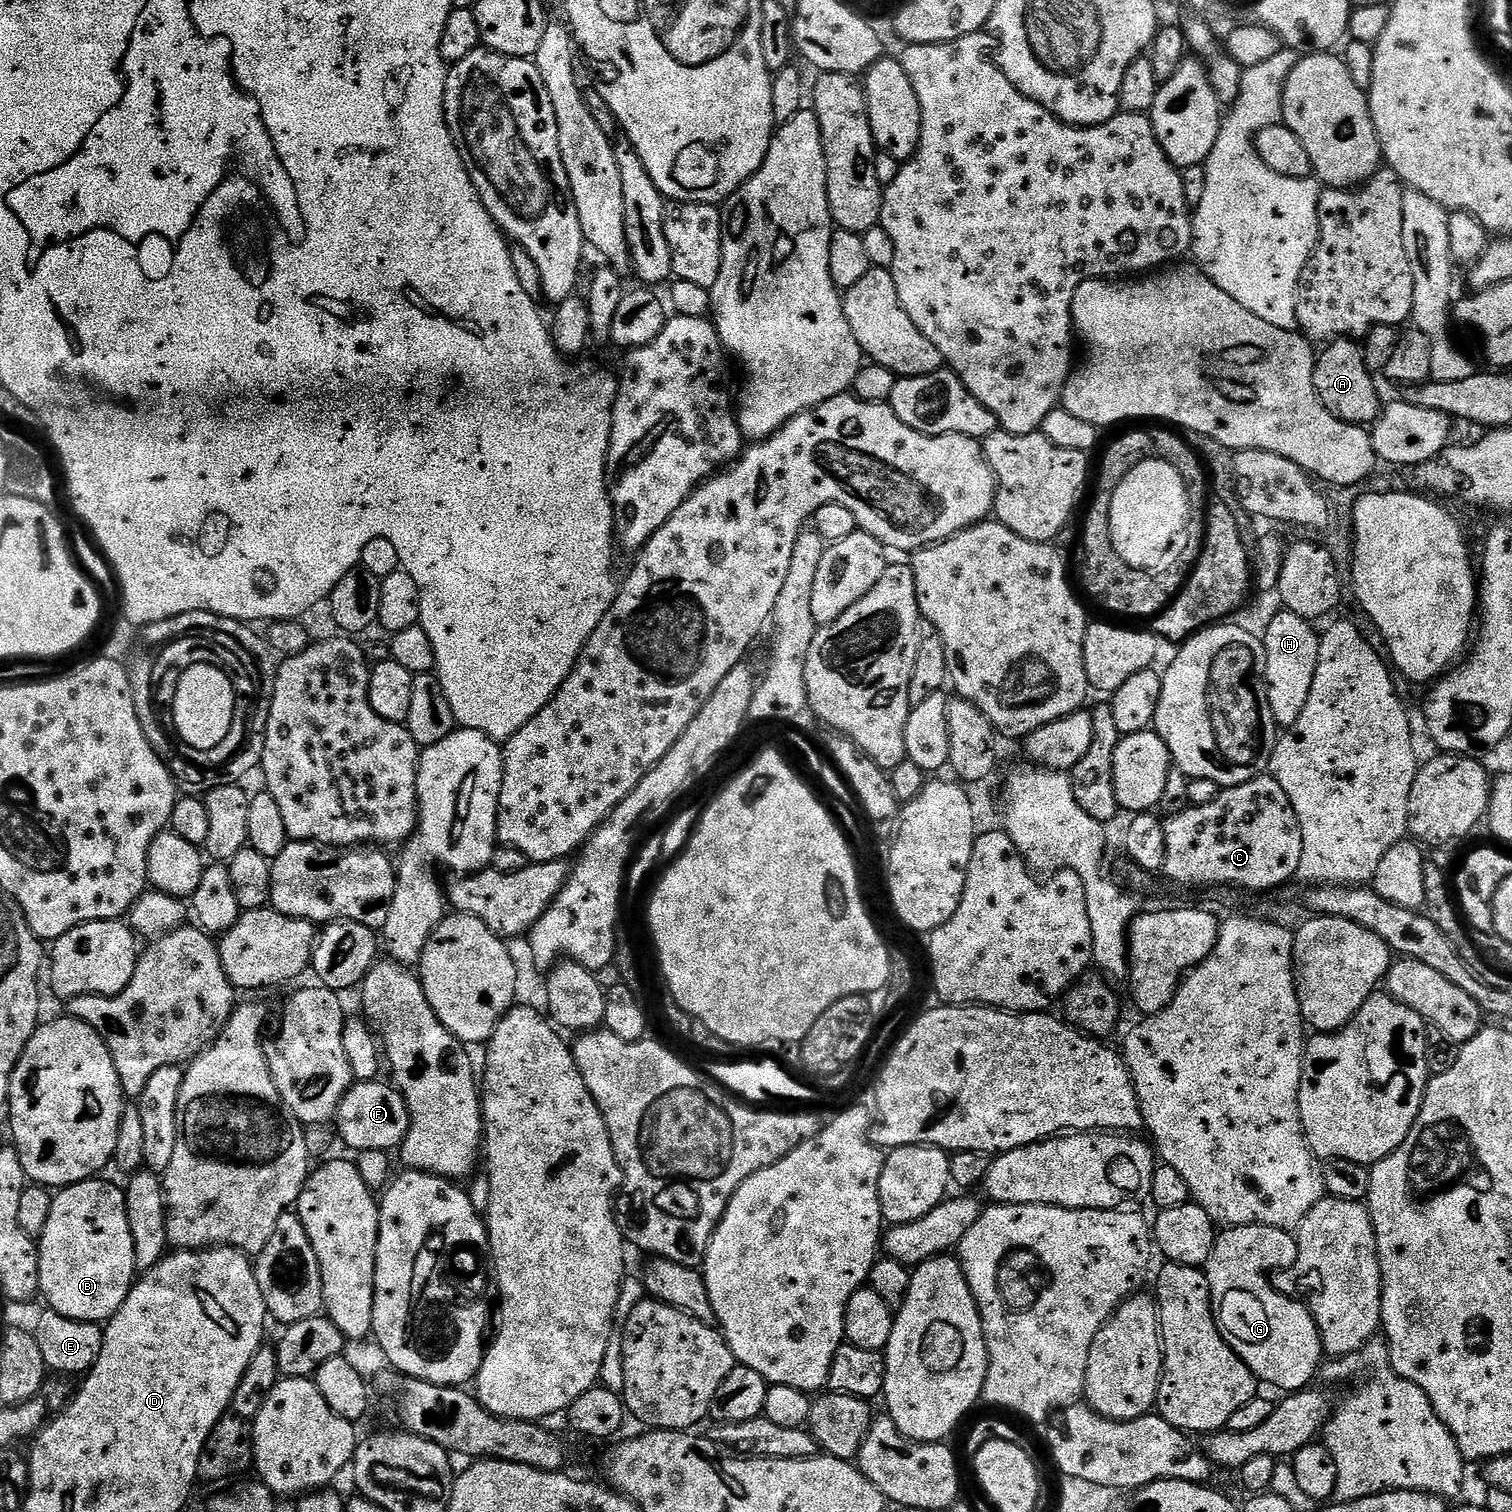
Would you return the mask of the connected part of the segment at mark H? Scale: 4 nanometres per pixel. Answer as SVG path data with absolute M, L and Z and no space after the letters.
M1287 610L1280 613L1262 632L1264 653L1266 654L1266 674L1264 682L1268 686L1270 714L1274 714L1277 725L1287 730L1298 722L1302 710L1306 706L1306 698L1310 698L1310 686L1314 686L1314 670L1318 670L1318 650L1320 636L1313 625L1298 614Z

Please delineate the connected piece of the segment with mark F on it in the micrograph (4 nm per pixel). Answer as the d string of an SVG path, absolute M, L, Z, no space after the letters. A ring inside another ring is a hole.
M382 1080L357 1081L343 1096L336 1112L334 1130L350 1148L359 1152L399 1149L409 1130L409 1108L399 1089L388 1084L382 1083Z

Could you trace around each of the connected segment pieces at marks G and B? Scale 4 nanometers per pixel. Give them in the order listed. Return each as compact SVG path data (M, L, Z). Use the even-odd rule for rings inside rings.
M1274 1226L1225 1227L1217 1235L1216 1245L1206 1265L1212 1313L1216 1319L1222 1338L1232 1347L1234 1354L1240 1356L1244 1365L1256 1375L1257 1381L1273 1384L1281 1388L1281 1393L1291 1394L1309 1387L1308 1384L1322 1368L1326 1353L1320 1341L1318 1326L1308 1306L1299 1299L1276 1293L1271 1288L1268 1275L1293 1267L1296 1260L1296 1237L1293 1233L1283 1232Z
M104 1178L83 1180L59 1189L52 1197L46 1230L38 1237L40 1249L39 1295L49 1309L62 1318L103 1325L126 1302L138 1279L134 1258L134 1234L130 1234L130 1218L126 1214L124 1189L118 1183L107 1184Z

